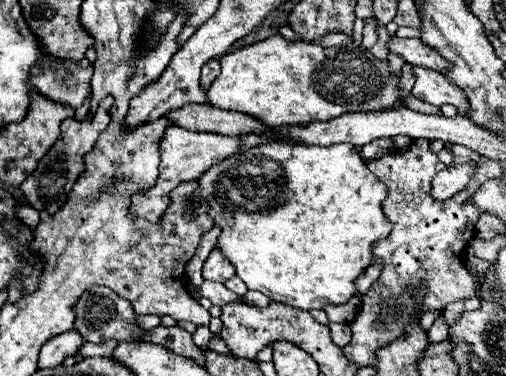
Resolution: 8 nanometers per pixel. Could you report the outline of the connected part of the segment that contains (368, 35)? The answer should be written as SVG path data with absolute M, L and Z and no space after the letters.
M367 20L365 22L365 30L363 30L363 46L371 48L377 40L377 34L375 34L375 22L373 20Z

